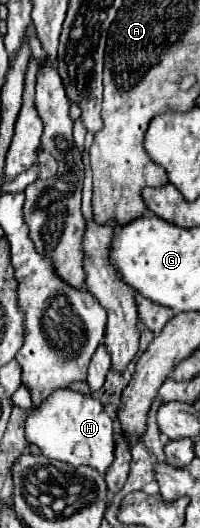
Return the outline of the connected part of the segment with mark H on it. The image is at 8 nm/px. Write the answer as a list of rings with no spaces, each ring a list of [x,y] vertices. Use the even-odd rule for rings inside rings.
[[[69,388],[53,392],[43,406],[33,408],[27,414],[25,422],[25,436],[31,444],[35,444],[45,456],[59,456],[55,460],[63,460],[71,466],[91,466],[101,476],[105,476],[107,468],[115,460],[115,432],[113,432],[113,420],[105,412],[103,404],[91,396],[83,396],[79,392],[73,392]],[[75,444],[71,452],[61,452],[63,446]]]

